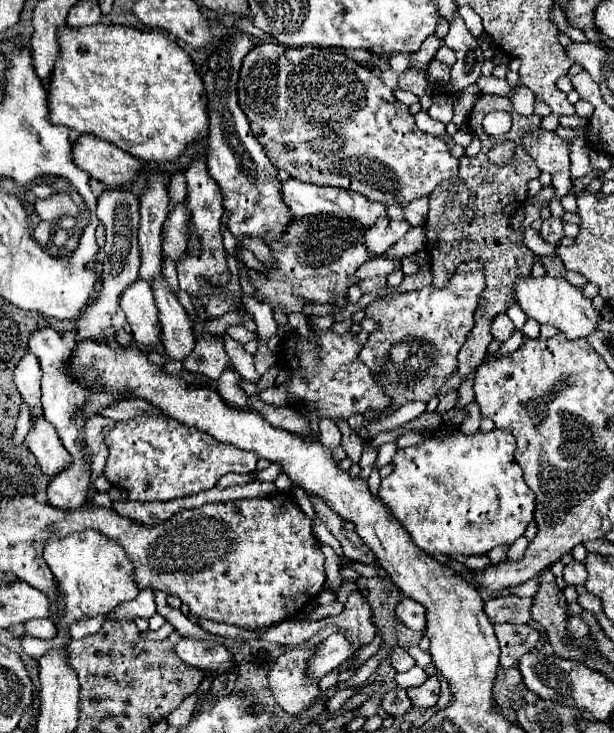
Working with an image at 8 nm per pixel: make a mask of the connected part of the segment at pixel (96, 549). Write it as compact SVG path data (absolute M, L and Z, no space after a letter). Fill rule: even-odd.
M89 529L82 533L70 533L66 537L50 535L46 541L44 549L44 559L54 573L58 581L58 589L64 595L64 623L60 625L60 633L56 639L41 640L25 635L20 641L22 651L34 659L40 659L46 649L56 649L66 645L68 633L66 627L74 619L84 619L84 617L96 617L96 615L106 615L110 613L118 603L122 601L132 601L140 589L132 581L132 563L126 559L126 553L122 547L114 541L108 541L104 535L100 535L95 530Z

